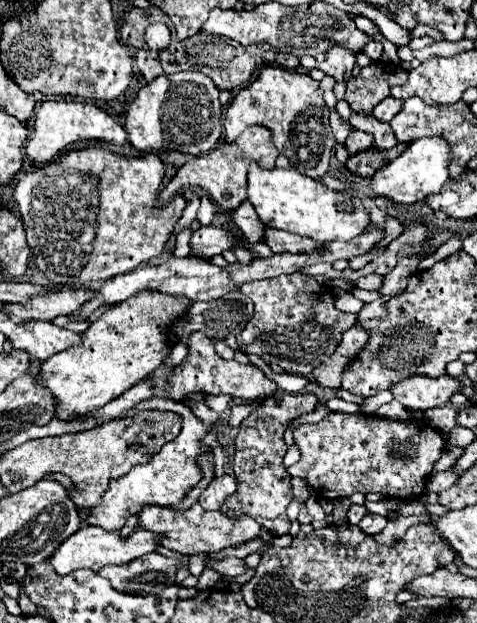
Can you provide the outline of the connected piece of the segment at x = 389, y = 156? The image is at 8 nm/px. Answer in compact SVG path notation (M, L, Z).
M398 143L396 147L392 149L376 149L376 147L370 147L366 151L360 151L360 153L354 153L352 157L348 157L346 161L346 167L356 173L356 175L362 175L362 177L368 177L368 175L374 175L376 171L380 171L384 165L388 165L394 157L398 157L410 143Z

